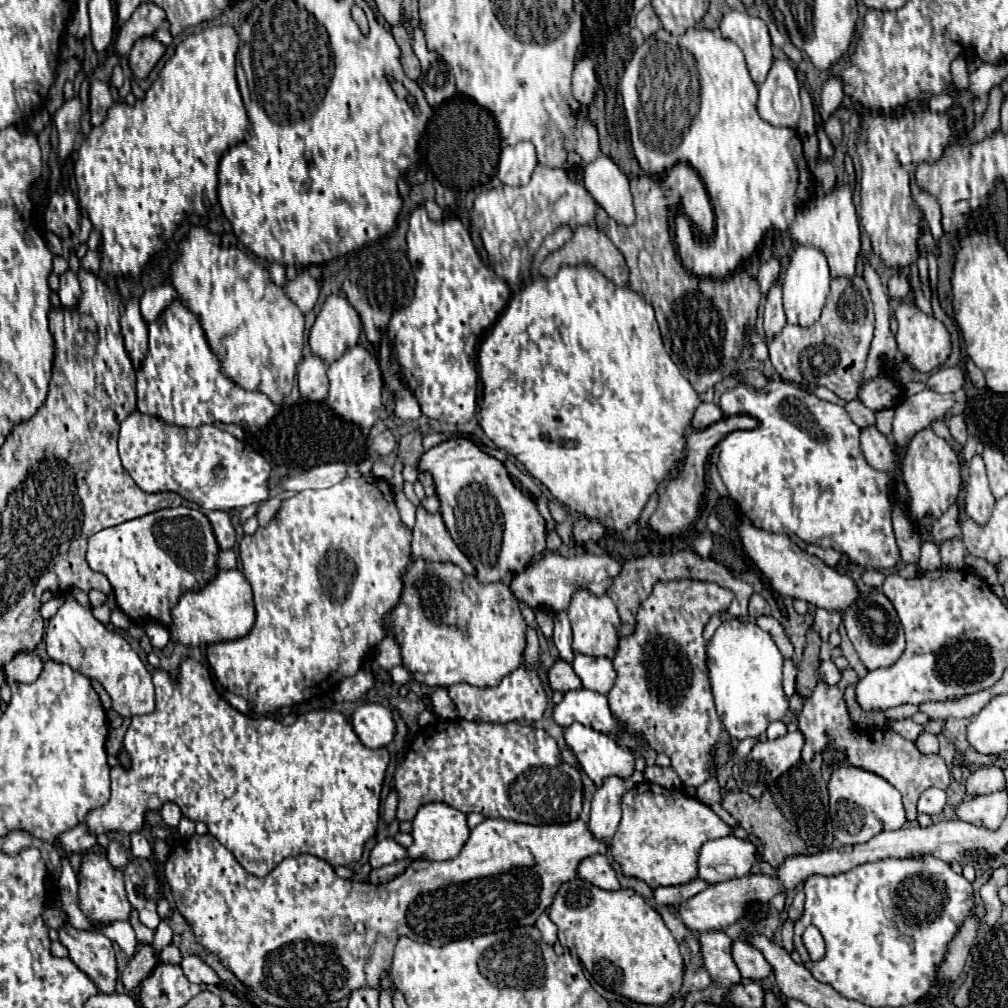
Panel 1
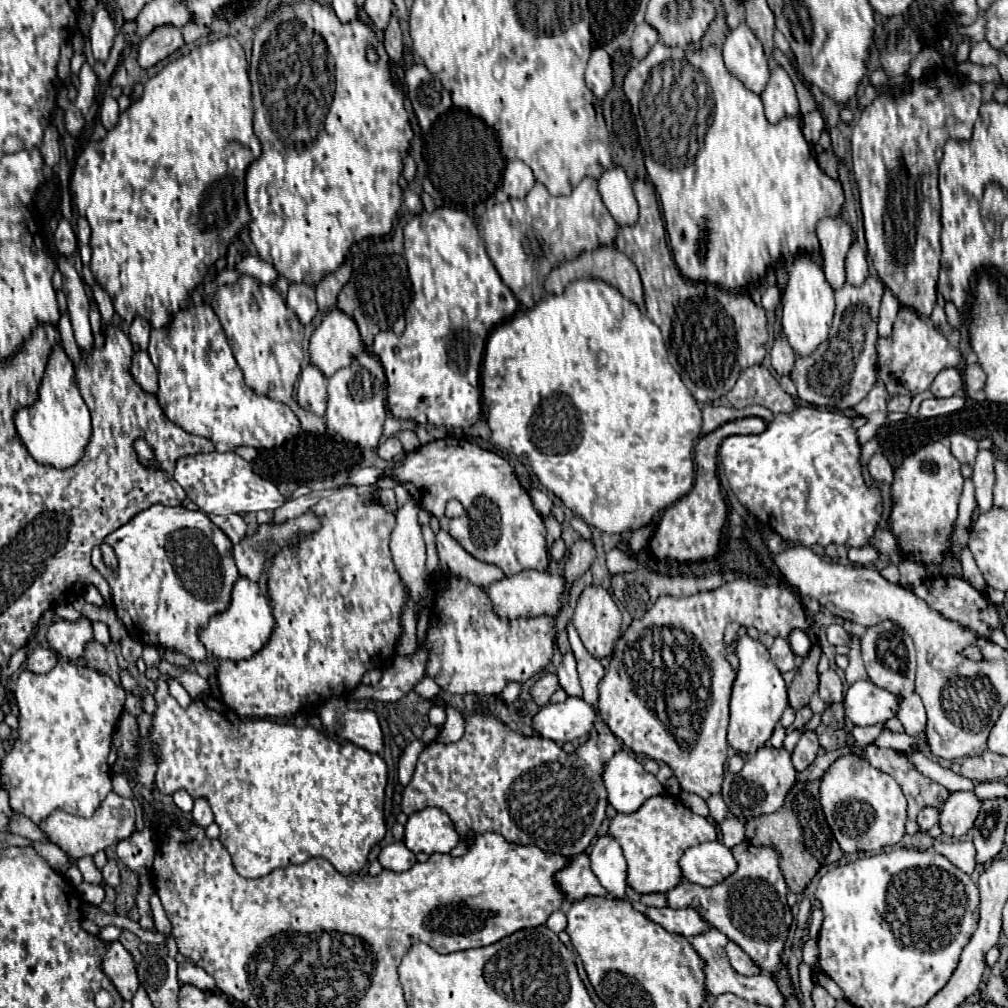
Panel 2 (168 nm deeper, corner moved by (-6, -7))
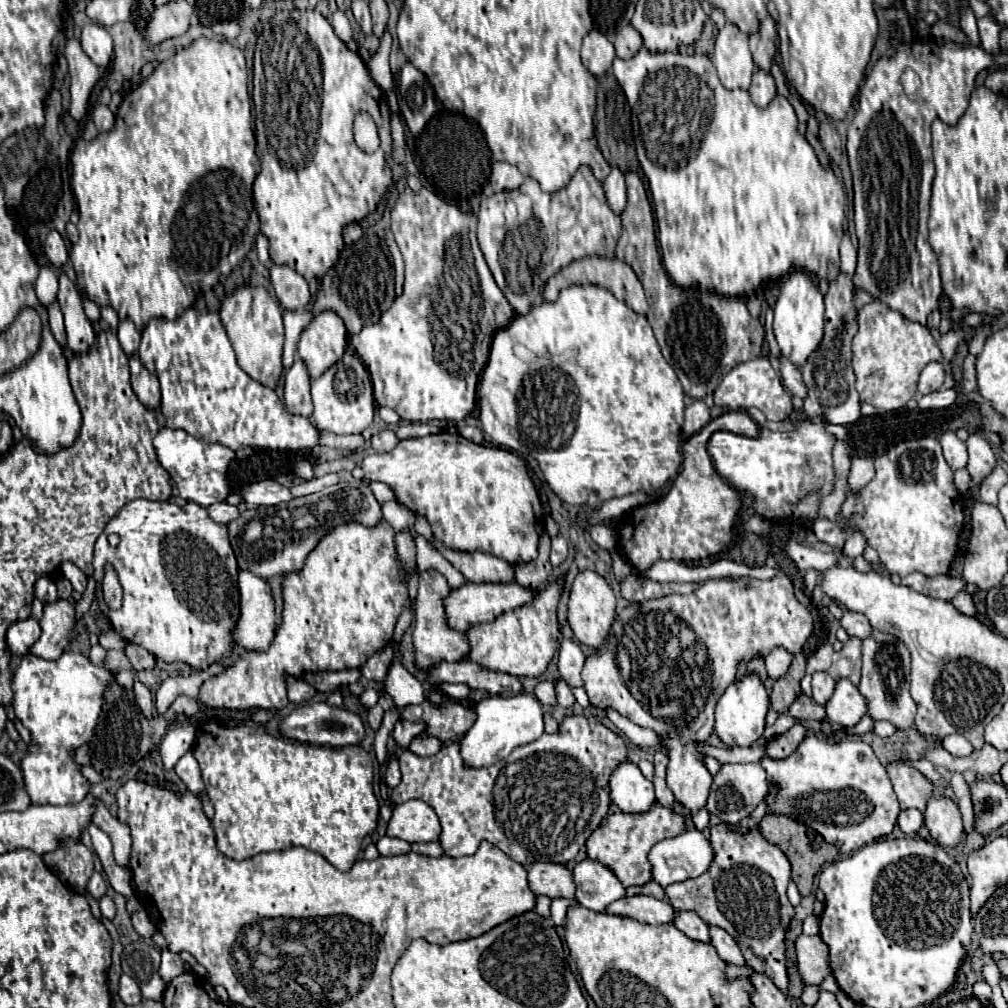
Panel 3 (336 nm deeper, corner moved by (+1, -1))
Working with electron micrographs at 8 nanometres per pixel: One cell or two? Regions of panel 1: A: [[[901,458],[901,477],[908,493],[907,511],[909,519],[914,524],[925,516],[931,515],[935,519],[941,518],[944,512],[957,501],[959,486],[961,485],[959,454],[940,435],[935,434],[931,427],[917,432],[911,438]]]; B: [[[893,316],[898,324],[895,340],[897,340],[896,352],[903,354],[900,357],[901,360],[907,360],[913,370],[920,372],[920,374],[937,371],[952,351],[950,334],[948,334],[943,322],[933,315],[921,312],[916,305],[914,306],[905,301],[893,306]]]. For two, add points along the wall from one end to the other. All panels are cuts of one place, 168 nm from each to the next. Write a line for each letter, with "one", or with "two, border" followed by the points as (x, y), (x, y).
A: one
B: one

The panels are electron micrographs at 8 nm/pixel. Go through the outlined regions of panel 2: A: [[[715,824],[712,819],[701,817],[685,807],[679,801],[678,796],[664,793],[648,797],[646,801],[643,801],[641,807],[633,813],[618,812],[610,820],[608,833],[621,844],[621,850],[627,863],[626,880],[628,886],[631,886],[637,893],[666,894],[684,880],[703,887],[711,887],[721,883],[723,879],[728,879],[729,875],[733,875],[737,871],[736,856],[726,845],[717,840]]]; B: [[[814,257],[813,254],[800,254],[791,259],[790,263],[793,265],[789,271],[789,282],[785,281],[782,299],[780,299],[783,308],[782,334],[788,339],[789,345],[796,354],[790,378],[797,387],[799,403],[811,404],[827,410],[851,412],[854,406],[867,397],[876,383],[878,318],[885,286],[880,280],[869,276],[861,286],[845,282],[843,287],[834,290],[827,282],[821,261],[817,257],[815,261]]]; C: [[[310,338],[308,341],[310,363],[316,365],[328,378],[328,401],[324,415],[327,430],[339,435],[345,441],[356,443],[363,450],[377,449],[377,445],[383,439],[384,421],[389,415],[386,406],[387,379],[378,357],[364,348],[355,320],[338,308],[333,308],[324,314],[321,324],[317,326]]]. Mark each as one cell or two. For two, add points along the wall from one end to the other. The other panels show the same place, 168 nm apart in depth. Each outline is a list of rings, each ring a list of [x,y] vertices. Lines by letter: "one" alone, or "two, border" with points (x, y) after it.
A: two, border (717, 840), (708, 840), (694, 844), (678, 859), (684, 879)
B: two, border (834, 290), (835, 308), (826, 338), (808, 354), (796, 355)
C: two, border (364, 348), (347, 366), (340, 368), (327, 377)

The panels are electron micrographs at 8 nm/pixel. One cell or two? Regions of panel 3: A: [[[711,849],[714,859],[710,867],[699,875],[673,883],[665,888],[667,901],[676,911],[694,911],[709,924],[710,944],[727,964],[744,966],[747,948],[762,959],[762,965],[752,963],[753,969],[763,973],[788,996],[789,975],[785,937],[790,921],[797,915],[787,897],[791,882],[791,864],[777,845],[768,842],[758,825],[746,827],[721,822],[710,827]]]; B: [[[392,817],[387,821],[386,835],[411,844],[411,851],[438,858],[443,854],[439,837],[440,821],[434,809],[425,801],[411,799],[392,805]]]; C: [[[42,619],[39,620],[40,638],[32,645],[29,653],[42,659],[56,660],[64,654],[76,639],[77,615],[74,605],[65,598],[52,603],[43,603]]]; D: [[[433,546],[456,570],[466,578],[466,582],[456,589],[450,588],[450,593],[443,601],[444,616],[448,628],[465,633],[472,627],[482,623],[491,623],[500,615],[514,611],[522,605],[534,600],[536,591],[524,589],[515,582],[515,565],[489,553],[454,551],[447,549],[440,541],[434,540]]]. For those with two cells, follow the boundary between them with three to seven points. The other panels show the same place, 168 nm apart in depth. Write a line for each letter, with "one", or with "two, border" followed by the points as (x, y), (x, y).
A: two, border (709, 925), (721, 926), (746, 955)
B: two, border (438, 842), (417, 841), (411, 844)
C: one
D: two, border (467, 582), (491, 582), (514, 582)

